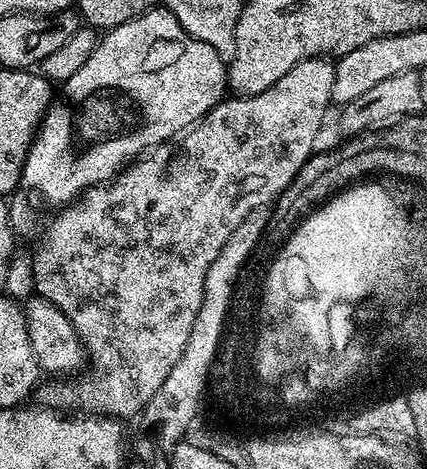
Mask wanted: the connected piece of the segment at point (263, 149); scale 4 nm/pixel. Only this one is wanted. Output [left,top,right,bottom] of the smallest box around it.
[31,57,335,421]

